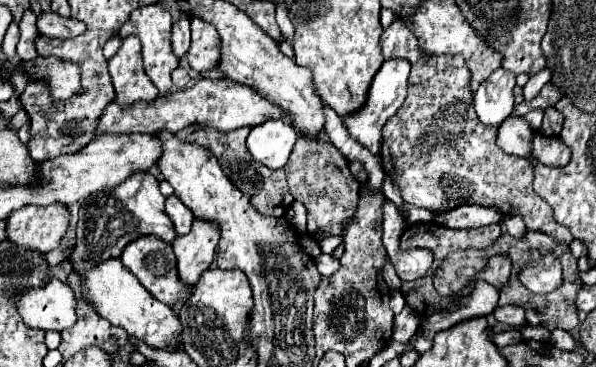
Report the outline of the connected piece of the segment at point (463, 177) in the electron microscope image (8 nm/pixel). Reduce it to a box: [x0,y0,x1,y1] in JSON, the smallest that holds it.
[380,18,574,244]

